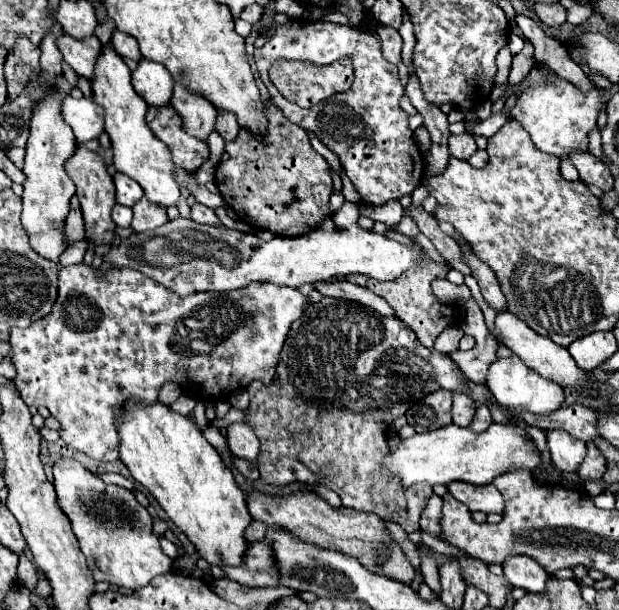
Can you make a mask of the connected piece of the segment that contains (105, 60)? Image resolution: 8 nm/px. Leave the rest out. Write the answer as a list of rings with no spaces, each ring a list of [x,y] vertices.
[[[105,46],[105,54],[101,54],[101,58],[97,62],[97,74],[93,78],[93,100],[105,108],[105,130],[109,132],[111,142],[113,142],[113,164],[115,164],[115,168],[119,172],[131,176],[133,180],[137,180],[141,184],[147,200],[153,200],[153,202],[157,202],[161,206],[167,206],[167,208],[177,206],[177,202],[181,198],[181,186],[175,180],[175,170],[177,168],[175,168],[171,150],[149,128],[147,118],[145,118],[147,102],[133,90],[133,86],[131,86],[131,70],[121,60],[121,56],[109,46]]]

